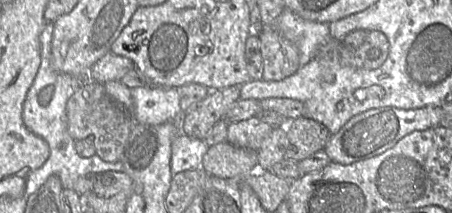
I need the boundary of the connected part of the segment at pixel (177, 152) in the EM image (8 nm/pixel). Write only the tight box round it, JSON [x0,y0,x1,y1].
[171,132,208,176]

